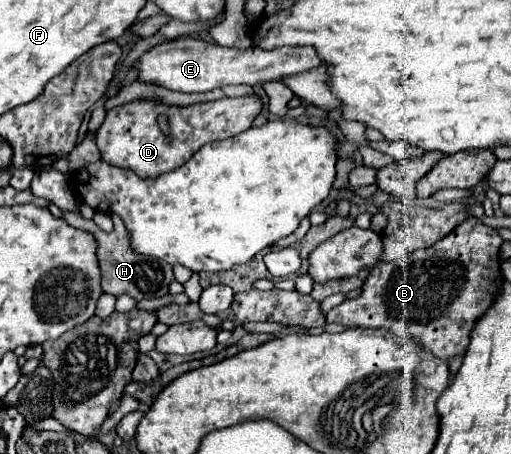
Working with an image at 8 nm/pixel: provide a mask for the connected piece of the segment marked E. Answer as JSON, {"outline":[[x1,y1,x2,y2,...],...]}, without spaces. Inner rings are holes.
{"outline":[[184,37,162,43,140,57,134,65,138,71,138,79,142,83,158,83,160,87,182,91,182,93,204,93,226,85,264,85,272,81,282,81,294,73,304,73,314,67,322,67,322,59,318,59,316,49,306,47,278,47,278,49,262,49,262,47,222,47,218,43,204,43,198,47,184,49]]}

